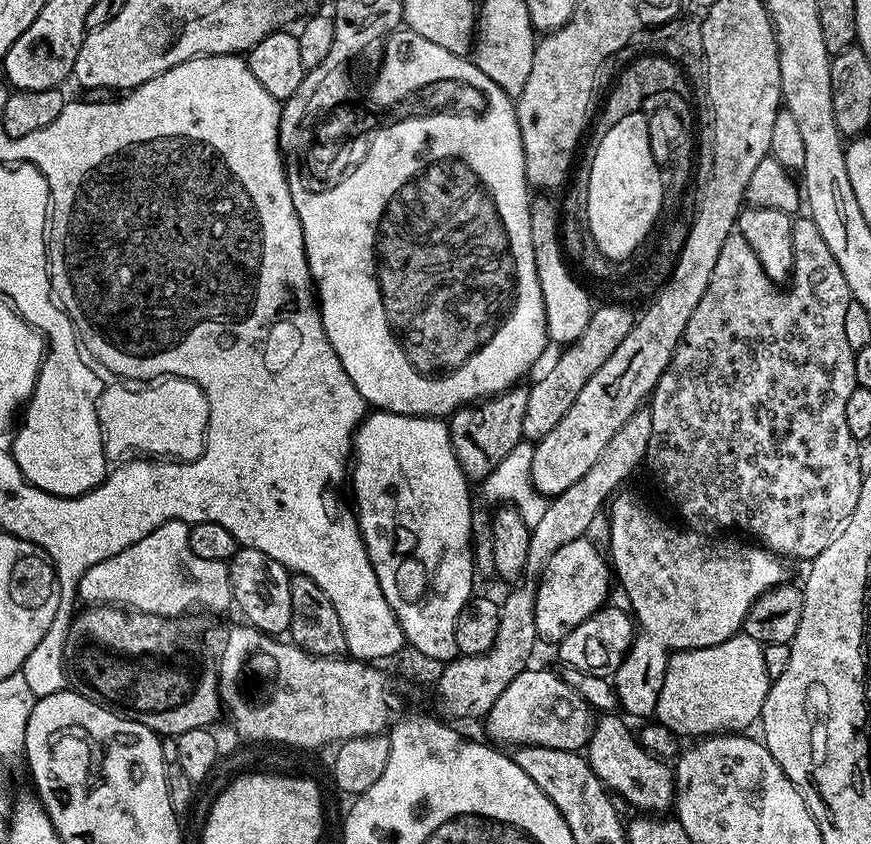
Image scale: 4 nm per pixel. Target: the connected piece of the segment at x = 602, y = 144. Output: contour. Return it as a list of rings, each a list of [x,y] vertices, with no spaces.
[[[643,111],[626,114],[603,131],[586,173],[586,214],[598,250],[606,254],[608,261],[617,262],[635,253],[653,235],[664,206],[664,177],[658,174],[652,157],[648,118]]]

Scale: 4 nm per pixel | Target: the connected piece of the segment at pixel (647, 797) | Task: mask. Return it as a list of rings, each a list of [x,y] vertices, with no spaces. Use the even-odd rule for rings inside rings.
[[[604,714],[592,725],[592,734],[588,737],[586,755],[588,764],[598,774],[609,793],[621,796],[628,804],[640,808],[644,814],[664,814],[673,807],[676,798],[674,772],[656,756],[651,756],[636,741],[636,736],[619,720],[619,715]]]

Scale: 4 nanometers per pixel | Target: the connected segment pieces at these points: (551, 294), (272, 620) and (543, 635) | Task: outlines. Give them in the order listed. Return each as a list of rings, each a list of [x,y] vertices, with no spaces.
[[[533,203],[531,210],[530,230],[534,246],[534,266],[538,270],[538,286],[544,291],[542,302],[548,339],[553,345],[567,346],[578,338],[578,334],[582,334],[582,330],[586,330],[586,322],[590,318],[594,304],[593,301],[588,301],[587,290],[572,277],[573,269],[566,263],[558,235],[561,213],[557,205],[555,208],[552,204]]]
[[[237,547],[231,560],[227,561],[229,578],[232,583],[232,598],[235,607],[245,616],[251,627],[270,636],[279,637],[287,633],[290,626],[290,573],[270,554],[262,554],[257,548]]]
[[[581,538],[566,542],[566,546],[562,546],[544,562],[544,571],[538,577],[534,626],[537,637],[541,641],[549,640],[552,646],[559,645],[566,634],[570,634],[570,630],[605,607],[608,587],[614,584],[614,576],[605,553],[600,553],[590,541],[591,539]]]

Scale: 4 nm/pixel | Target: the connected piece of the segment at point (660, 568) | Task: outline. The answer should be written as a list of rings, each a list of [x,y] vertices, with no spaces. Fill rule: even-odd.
[[[619,496],[611,501],[607,509],[607,551],[610,553],[615,579],[624,587],[624,592],[632,603],[630,612],[638,631],[635,633],[632,647],[628,649],[614,674],[616,702],[632,716],[651,717],[656,711],[658,694],[662,690],[670,650],[687,652],[690,648],[718,646],[737,635],[744,627],[744,619],[753,602],[767,588],[785,583],[785,561],[755,542],[743,544],[740,540],[731,540],[728,537],[731,535],[728,534],[707,536],[704,530],[697,530],[692,526],[675,528],[674,525],[667,524],[662,517],[655,516],[646,505],[639,504],[634,497]]]

